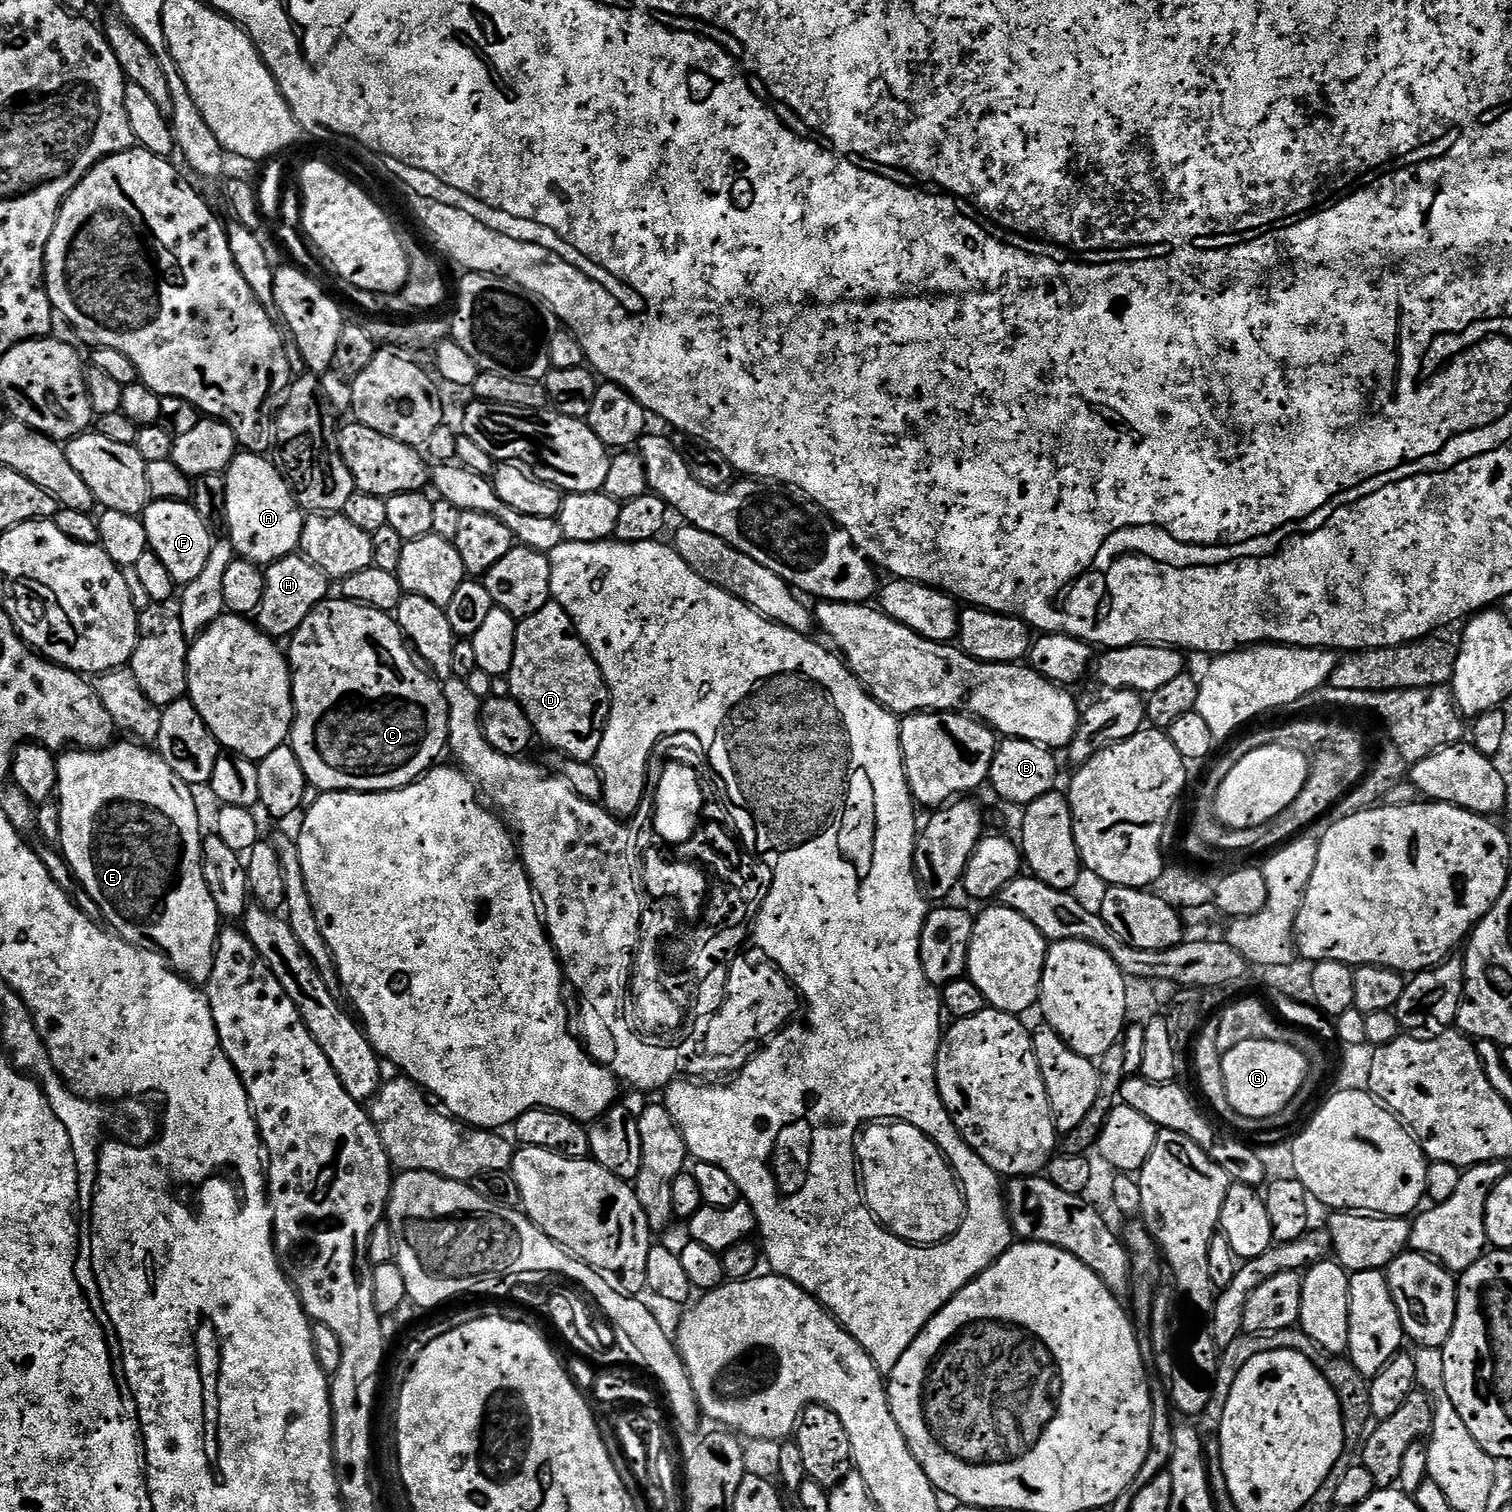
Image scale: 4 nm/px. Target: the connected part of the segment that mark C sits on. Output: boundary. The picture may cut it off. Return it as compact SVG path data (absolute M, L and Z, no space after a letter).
M329 598L323 600L321 604L306 618L306 622L302 622L302 626L298 626L298 630L290 638L292 644L286 648L286 655L290 665L292 674L292 706L294 715L292 718L292 735L290 737L290 746L294 750L294 754L298 754L298 762L302 762L302 770L306 774L309 784L320 788L321 793L325 792L389 792L390 790L398 790L404 788L408 784L412 784L415 780L420 779L429 768L437 763L436 760L448 748L448 703L444 697L443 687L421 665L418 663L417 657L410 651L409 645L406 643L404 636L400 633L400 627L396 625L395 619L389 613L379 612L373 608L367 608L361 604L355 604L353 600L345 600L343 598Z

